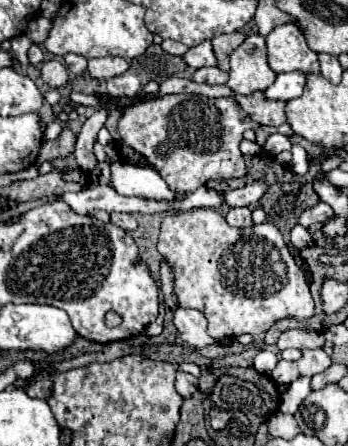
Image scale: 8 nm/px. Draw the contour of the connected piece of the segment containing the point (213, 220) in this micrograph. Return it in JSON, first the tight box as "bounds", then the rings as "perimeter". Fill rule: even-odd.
{"bounds":[157,209,313,339],"perimeter":[[[213,209],[179,211],[163,219],[157,249],[173,271],[173,291],[177,295],[179,307],[199,309],[209,321],[209,335],[213,339],[225,339],[243,333],[259,335],[279,319],[291,317],[303,321],[313,315],[313,297],[309,293],[305,273],[295,265],[283,235],[271,223],[235,229],[229,227],[225,217]]]}

